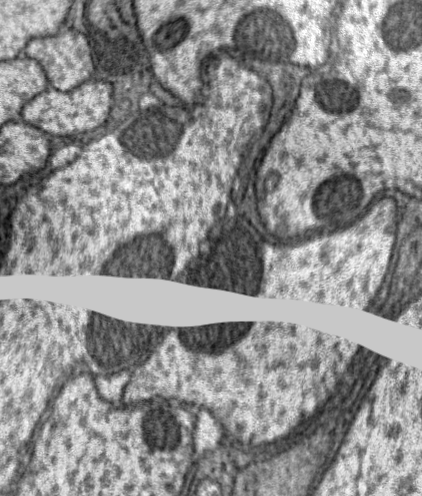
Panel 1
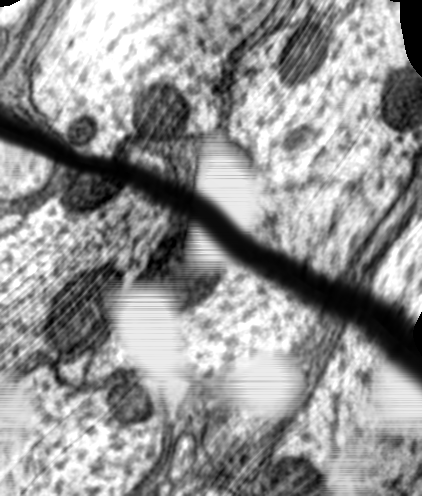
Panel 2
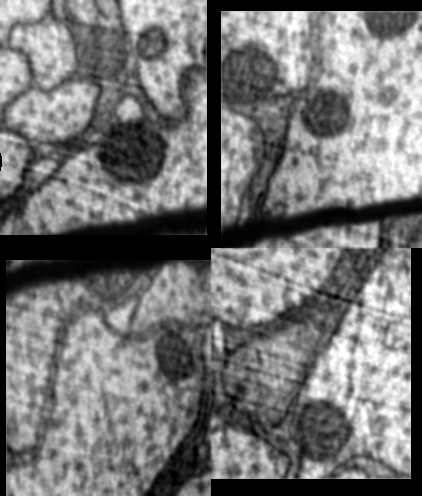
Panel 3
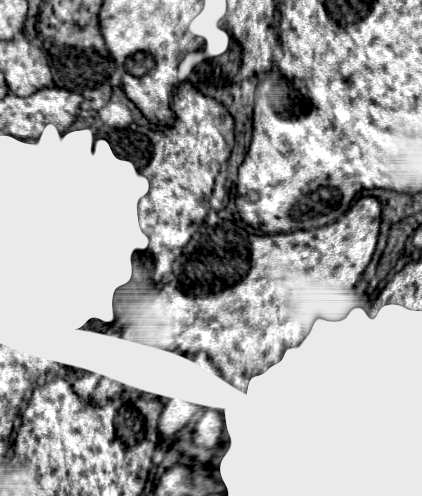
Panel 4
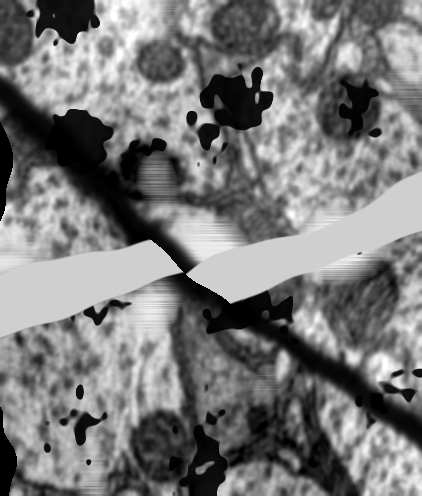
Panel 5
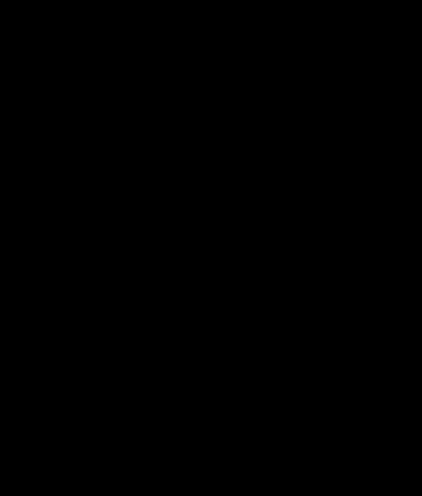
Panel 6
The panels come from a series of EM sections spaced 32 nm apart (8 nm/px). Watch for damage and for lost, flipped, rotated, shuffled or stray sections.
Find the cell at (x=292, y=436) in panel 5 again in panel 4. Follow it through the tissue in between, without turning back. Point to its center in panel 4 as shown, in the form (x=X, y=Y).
(x=170, y=494)

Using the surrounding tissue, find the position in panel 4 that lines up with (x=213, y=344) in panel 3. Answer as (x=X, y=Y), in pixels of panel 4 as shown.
(x=197, y=437)

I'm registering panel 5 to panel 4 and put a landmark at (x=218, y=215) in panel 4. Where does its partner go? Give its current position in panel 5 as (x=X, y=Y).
(x=251, y=186)

